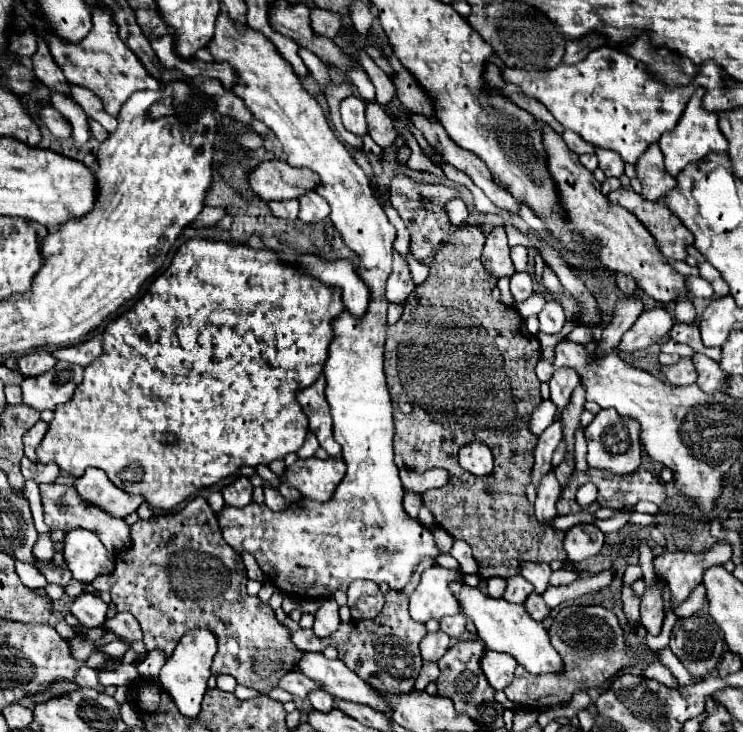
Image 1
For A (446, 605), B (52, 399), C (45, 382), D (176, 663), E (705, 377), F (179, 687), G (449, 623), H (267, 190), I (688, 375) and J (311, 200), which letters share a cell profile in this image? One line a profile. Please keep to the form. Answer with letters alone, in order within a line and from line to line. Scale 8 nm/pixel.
A
B C
D F
E
G
H
I
J

